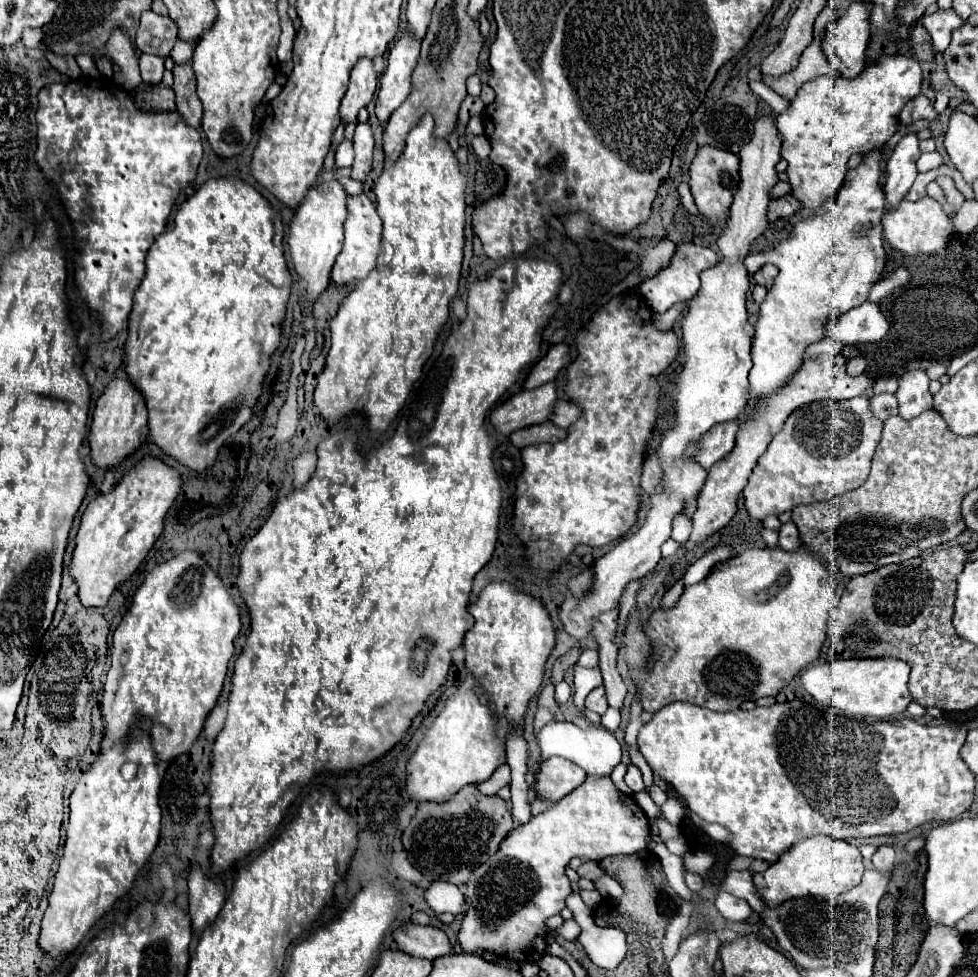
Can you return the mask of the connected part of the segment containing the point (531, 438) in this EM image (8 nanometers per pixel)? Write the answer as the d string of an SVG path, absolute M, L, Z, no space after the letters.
M543 422L543 424L535 424L535 426L529 426L529 428L523 428L523 430L513 432L513 434L509 436L509 440L511 440L513 446L525 448L525 446L543 444L543 442L555 444L555 442L563 440L565 434L567 434L567 430L557 428L557 426L553 426L551 422Z

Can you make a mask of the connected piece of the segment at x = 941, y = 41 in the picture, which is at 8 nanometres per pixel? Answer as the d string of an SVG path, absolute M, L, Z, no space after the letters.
M935 8L931 10L929 14L925 14L921 18L921 24L925 26L925 30L929 32L929 36L933 38L933 46L937 52L943 52L945 46L949 46L949 38L951 38L951 32L961 26L961 18L955 14L953 8L949 10L941 10L941 8Z

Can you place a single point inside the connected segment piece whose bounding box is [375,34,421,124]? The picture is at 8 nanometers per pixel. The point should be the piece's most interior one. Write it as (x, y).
(395, 84)

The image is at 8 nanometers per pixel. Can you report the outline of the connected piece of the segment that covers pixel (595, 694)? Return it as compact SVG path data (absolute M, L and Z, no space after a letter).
M599 686L599 688L589 692L589 696L585 700L585 708L593 710L597 714L605 714L607 712L609 706L607 706L607 698L605 698L605 688L603 686Z

